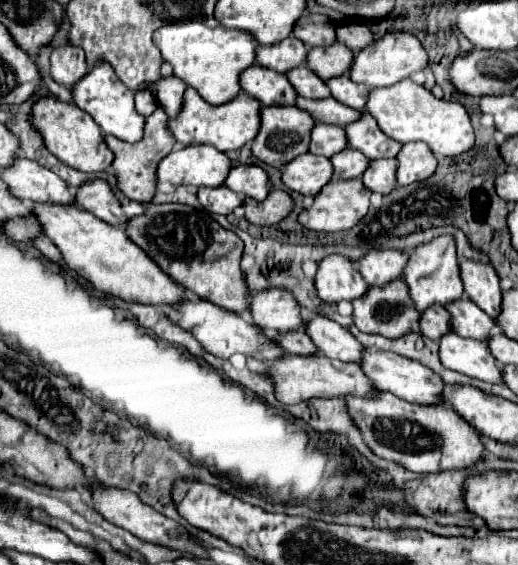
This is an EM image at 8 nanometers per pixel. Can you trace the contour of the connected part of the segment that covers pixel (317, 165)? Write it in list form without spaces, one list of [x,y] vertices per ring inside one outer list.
[[[304,154],[282,168],[282,182],[300,194],[314,196],[332,178],[332,164],[324,156]]]

